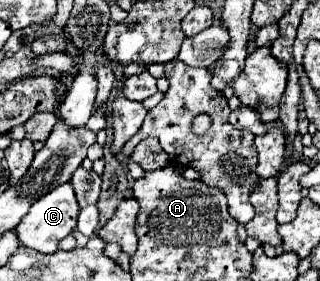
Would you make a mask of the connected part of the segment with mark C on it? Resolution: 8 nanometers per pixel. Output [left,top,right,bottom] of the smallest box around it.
[16,184,78,254]

